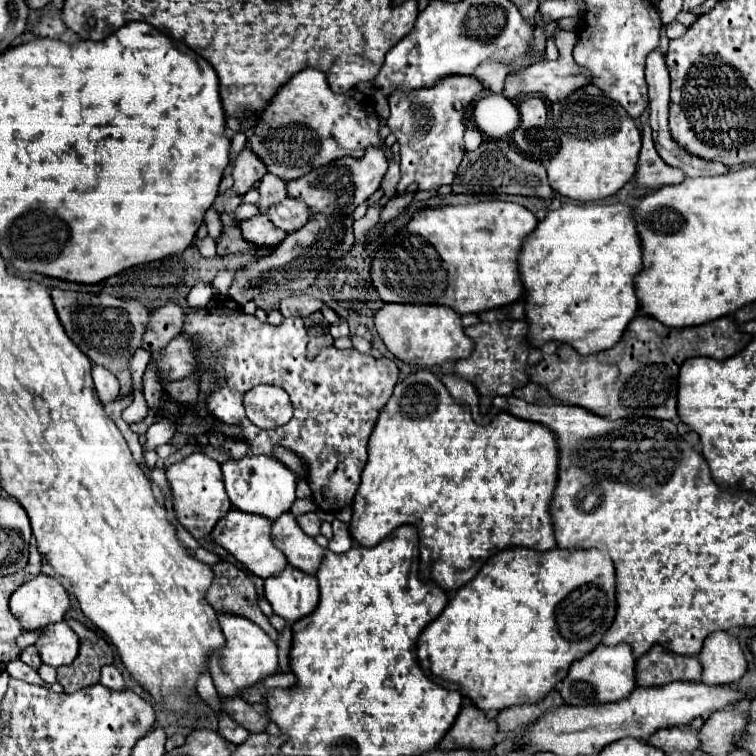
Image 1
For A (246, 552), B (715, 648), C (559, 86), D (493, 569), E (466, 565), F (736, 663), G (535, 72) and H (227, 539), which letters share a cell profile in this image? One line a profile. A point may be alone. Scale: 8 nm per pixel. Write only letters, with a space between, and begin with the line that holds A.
A H
B F
C G
D
E

